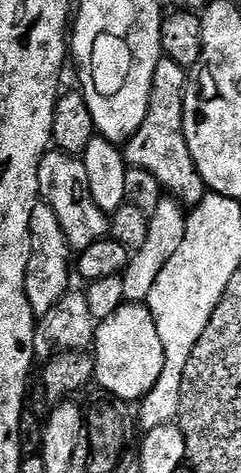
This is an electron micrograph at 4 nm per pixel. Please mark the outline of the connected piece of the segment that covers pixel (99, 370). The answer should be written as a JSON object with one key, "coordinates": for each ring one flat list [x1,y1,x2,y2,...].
{"coordinates":[[125,301,112,315,100,320,94,339,94,357,95,384,124,402,136,404,144,399,158,382,164,362,162,336,158,336,154,316,147,305]]}

